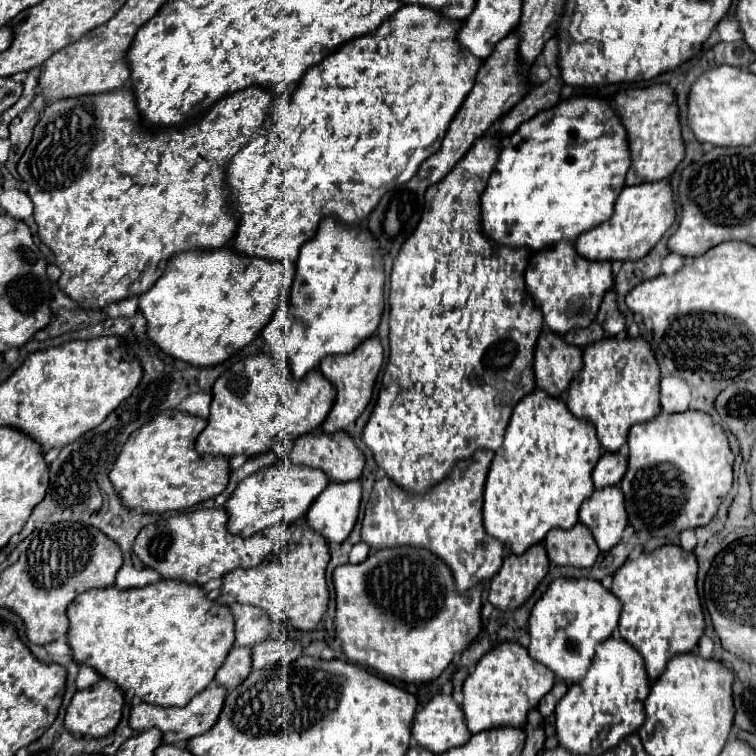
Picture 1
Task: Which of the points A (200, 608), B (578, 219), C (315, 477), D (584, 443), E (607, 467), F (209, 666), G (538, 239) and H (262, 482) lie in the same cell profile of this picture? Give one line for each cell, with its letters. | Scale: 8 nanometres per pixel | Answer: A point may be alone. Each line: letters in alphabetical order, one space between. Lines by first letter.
A F
B G
C H
D
E

